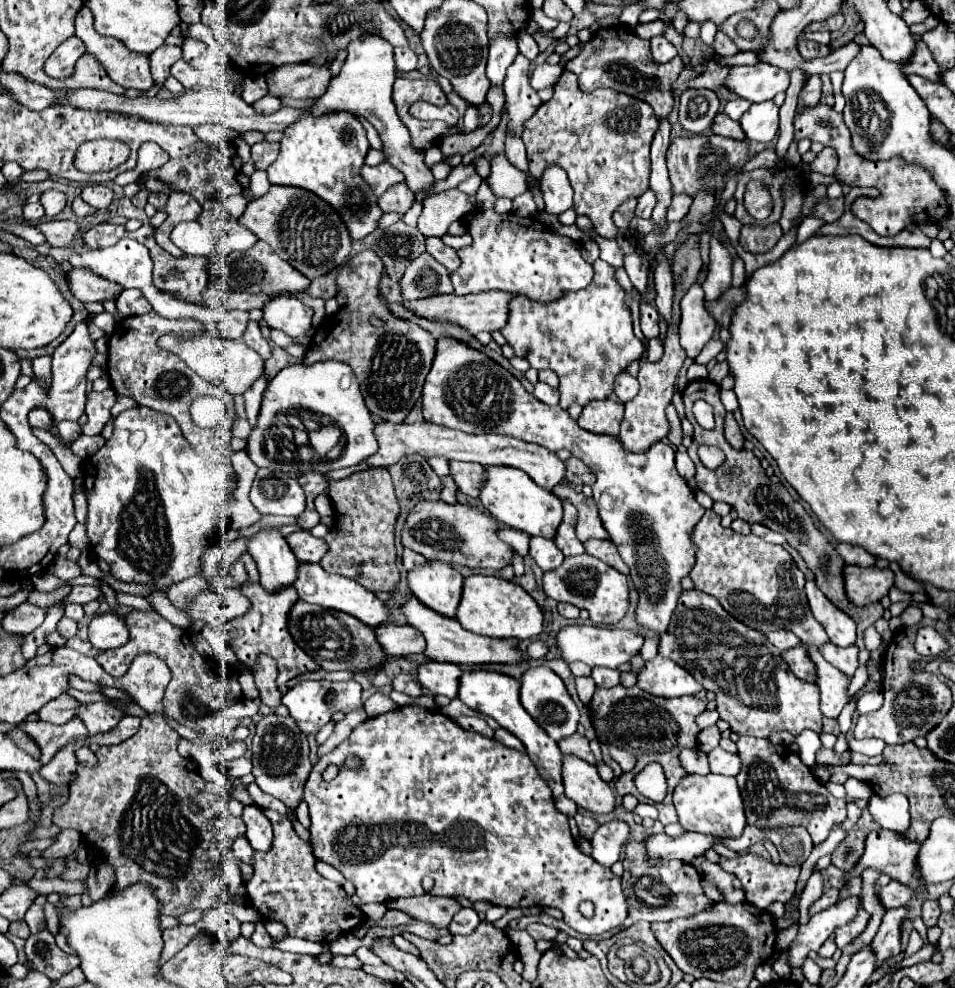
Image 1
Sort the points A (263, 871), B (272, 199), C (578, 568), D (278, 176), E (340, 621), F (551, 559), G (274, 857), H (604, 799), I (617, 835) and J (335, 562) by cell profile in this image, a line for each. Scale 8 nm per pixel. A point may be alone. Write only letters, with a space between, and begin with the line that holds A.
A G
B
C
D
E
F
H
I
J

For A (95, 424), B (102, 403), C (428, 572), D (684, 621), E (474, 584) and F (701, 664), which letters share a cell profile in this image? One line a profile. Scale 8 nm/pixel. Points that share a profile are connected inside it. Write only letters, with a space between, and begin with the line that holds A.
A B
C
D F
E

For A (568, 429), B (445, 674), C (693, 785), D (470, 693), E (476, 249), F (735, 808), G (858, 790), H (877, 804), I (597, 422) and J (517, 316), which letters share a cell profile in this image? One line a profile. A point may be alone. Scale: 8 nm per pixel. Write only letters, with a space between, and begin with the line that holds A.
A
B
C F
D
E
G
H
I
J

